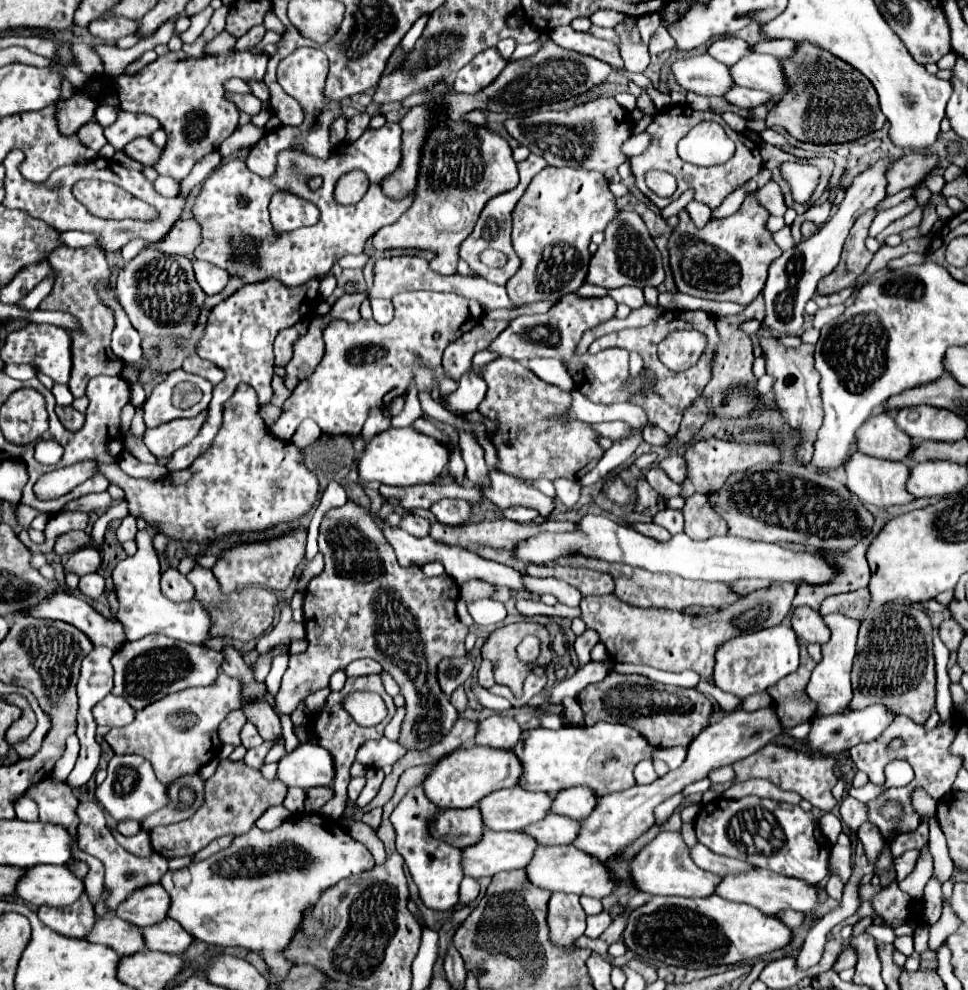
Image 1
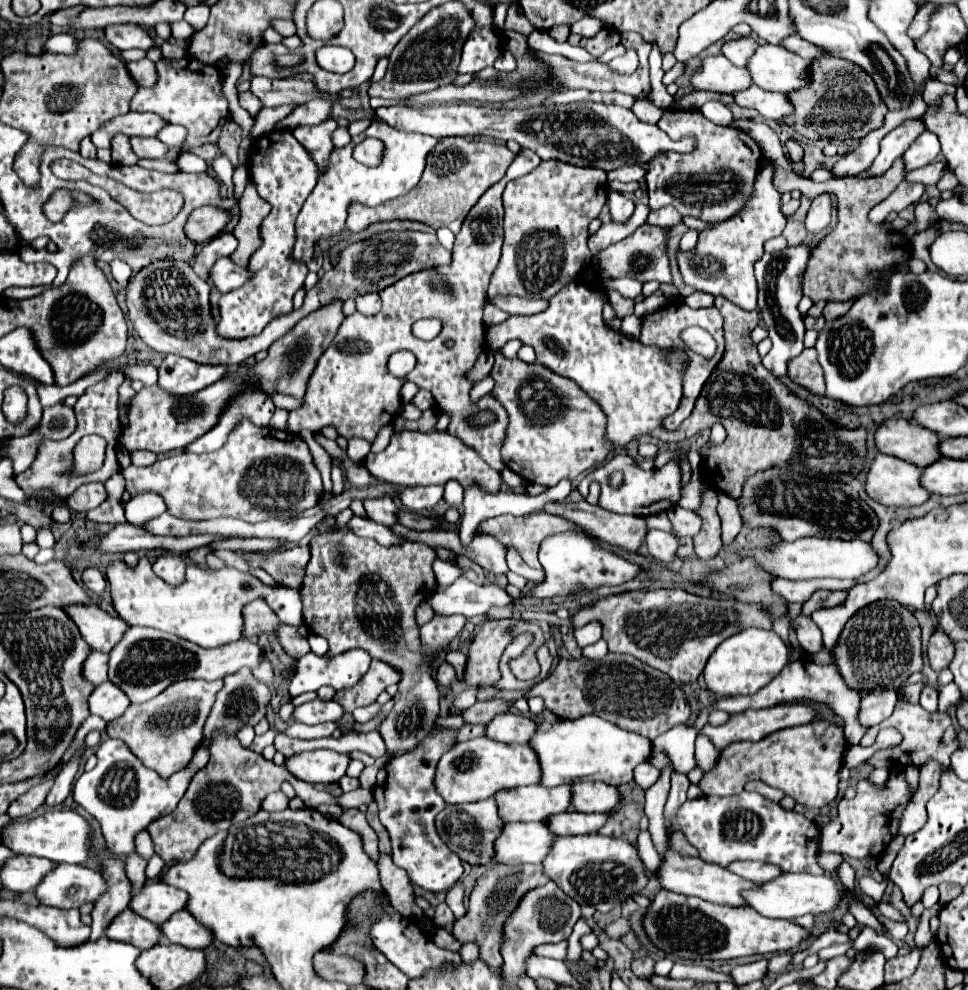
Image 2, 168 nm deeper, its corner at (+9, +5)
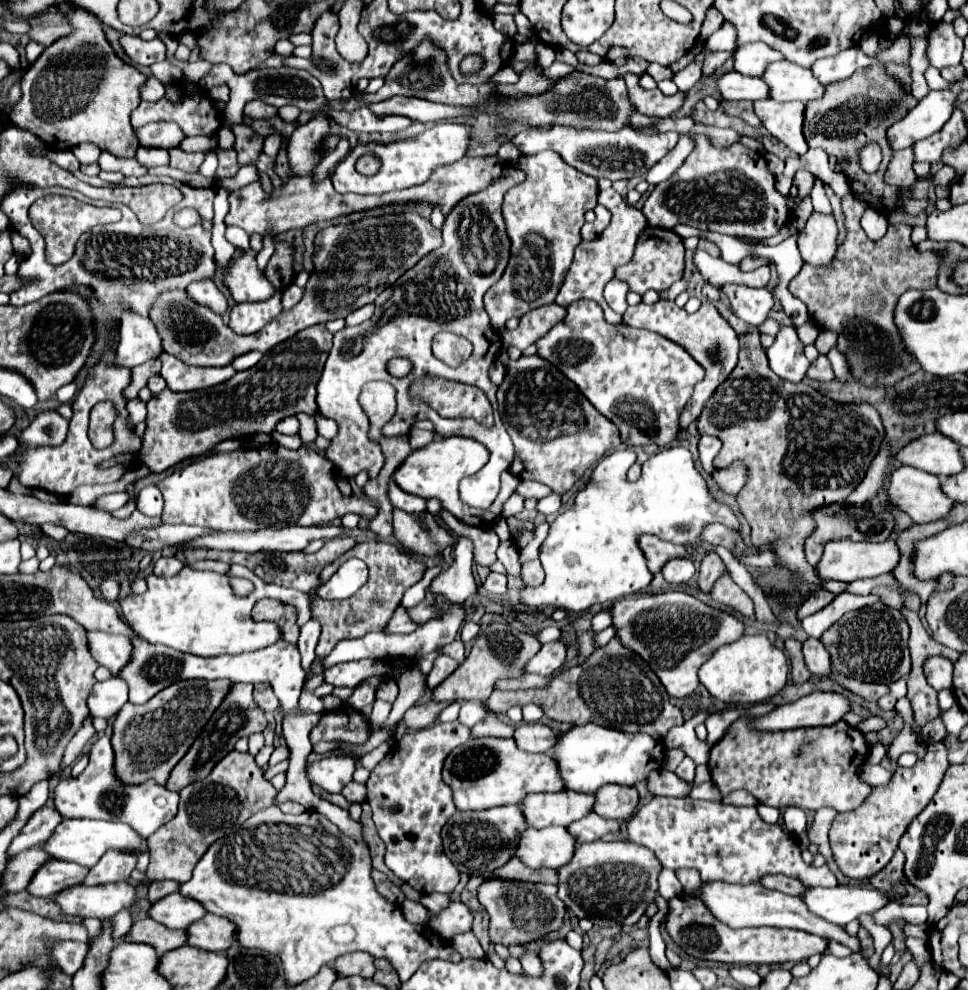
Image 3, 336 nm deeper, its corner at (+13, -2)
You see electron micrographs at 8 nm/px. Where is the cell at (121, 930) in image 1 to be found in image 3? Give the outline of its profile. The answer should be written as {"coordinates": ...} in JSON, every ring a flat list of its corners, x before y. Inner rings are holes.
{"coordinates":[[147,917,143,921,135,921,133,927,129,929,129,933,121,939,129,941,129,943,151,945,159,955,163,955,171,949,177,949,177,947,185,945,185,931,167,929,167,927,155,923,153,919]]}

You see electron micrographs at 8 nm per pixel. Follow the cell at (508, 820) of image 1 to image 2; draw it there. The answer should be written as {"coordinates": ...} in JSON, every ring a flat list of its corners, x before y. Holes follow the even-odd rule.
{"coordinates":[[519,786,497,792,495,800,505,822,537,822,571,810,571,786]]}

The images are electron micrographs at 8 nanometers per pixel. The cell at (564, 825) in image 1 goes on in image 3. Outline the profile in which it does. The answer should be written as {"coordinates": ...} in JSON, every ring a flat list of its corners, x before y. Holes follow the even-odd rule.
{"coordinates":[[587,813,587,817,571,823,567,827,569,835,575,837,577,843,587,843,587,841,597,841,601,839,605,833,613,833,621,829,621,823,619,821,611,821,611,819,603,819,599,817,597,813]]}

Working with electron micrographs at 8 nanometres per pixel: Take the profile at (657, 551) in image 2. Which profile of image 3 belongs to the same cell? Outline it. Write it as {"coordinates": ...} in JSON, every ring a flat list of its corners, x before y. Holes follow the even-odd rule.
{"coordinates":[[679,557,679,559,669,559,669,561,663,565,661,573,663,573,663,577,665,577,667,583,671,583,671,585,681,585,681,583,687,583,687,581,693,577,695,567,693,567,693,561,691,561,691,559]]}

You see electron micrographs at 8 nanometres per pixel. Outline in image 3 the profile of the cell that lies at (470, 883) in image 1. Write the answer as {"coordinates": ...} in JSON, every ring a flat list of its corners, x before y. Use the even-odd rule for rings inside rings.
{"coordinates":[[451,901,439,915,435,915,429,921,429,925,433,931,443,935,445,939,451,939,457,933,469,931,471,921,473,921,473,917,471,917,467,905,463,905,461,901]]}

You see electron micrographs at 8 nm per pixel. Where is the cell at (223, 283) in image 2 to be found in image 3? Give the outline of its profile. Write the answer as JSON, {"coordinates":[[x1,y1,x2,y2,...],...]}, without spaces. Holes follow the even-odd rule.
{"coordinates":[[227,227,227,241,237,245,241,253,229,261,223,271,223,285,229,289,235,303,241,301,263,301,271,297,271,283,257,269,255,249,249,245,249,235,243,229]]}

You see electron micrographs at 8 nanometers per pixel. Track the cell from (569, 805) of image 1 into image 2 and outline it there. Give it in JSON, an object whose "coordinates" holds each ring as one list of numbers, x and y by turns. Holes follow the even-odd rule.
{"coordinates":[[579,782,573,786,573,808,579,812,611,812,621,794,617,788,599,782]]}

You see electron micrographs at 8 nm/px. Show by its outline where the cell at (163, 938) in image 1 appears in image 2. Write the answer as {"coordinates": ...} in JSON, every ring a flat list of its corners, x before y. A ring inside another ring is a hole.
{"coordinates":[[181,910,175,916,171,916,161,926,165,938,173,944,181,944,185,948,207,948,213,942,213,932,195,920,195,916,189,910]]}

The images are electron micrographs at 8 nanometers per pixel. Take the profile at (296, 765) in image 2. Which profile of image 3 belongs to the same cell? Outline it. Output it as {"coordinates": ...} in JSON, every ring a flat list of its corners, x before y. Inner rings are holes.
{"coordinates":[[331,757,307,765,309,783,329,793,341,793,341,789,351,781,353,771,355,761,351,757]]}

